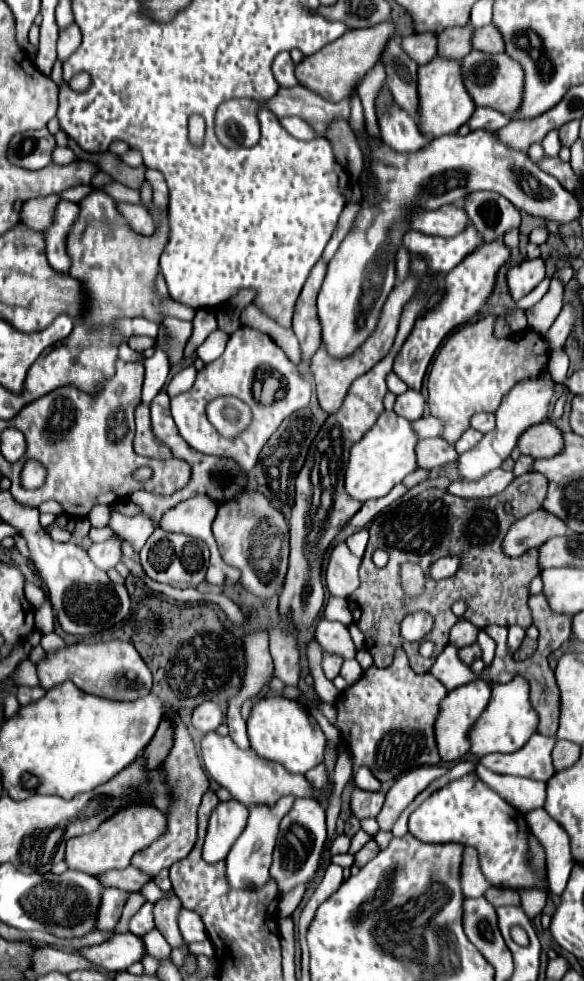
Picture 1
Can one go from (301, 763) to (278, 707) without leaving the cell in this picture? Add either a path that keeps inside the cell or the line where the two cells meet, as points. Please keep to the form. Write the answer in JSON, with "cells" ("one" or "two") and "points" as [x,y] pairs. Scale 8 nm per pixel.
{"cells":"one","points":[[289,733]]}

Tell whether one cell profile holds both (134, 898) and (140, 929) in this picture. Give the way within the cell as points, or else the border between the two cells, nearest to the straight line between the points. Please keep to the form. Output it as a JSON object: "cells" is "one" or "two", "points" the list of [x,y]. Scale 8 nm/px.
{"cells":"two","points":[[126,925],[127,921],[130,919],[130,916],[133,916],[146,902]]}

